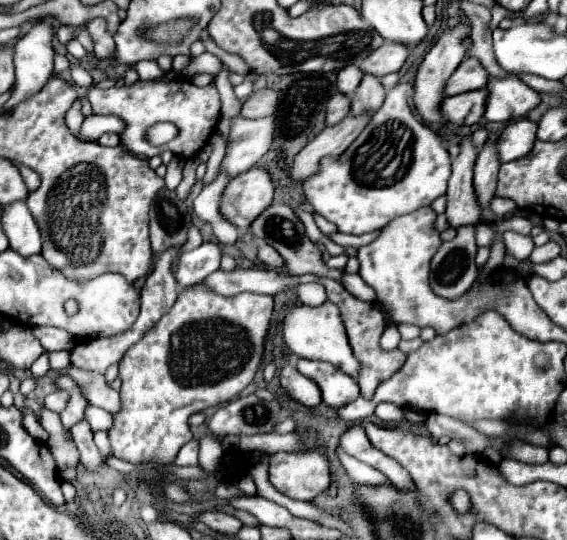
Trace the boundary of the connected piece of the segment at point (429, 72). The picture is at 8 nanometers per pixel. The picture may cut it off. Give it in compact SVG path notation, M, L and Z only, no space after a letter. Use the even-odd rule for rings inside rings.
M464 16L458 26L446 30L446 32L438 38L438 42L436 42L434 48L426 54L426 58L422 60L422 64L420 64L420 68L418 68L416 84L414 84L414 92L416 92L416 94L414 94L414 104L416 104L416 108L418 108L420 116L422 116L422 120L428 122L428 124L436 124L436 122L444 124L444 120L442 120L442 116L440 116L440 110L438 110L438 108L440 108L440 102L442 102L442 86L446 84L446 78L450 78L450 74L458 68L458 64L462 62L462 58L466 58L466 46L464 46L464 42L466 42L466 38L470 38L470 32L472 32L472 24L470 24L470 20Z

